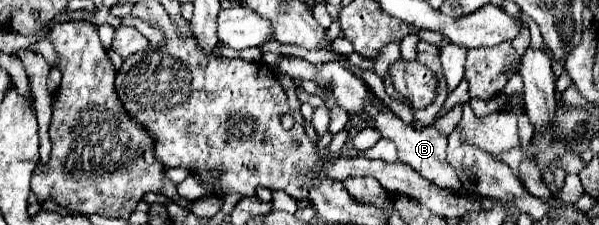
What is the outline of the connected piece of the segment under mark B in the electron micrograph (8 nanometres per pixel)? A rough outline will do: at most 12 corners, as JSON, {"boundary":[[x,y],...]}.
{"boundary":[[370,93],[366,113],[398,159],[440,189],[460,191],[446,137],[416,129]]}

